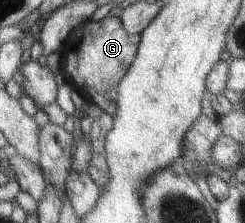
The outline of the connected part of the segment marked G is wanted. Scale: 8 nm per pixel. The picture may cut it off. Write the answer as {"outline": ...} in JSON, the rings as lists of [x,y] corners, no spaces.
{"outline":[[[106,16],[98,22],[89,19],[80,24],[64,44],[61,66],[88,103],[93,102],[102,111],[114,115],[117,85],[136,60],[141,41],[142,35],[129,34],[119,17]]]}

